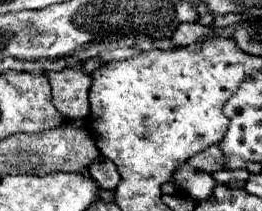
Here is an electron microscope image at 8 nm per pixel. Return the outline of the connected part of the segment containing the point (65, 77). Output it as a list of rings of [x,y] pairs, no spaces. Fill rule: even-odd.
[[[81,65],[63,71],[47,71],[51,81],[53,105],[65,119],[85,119],[89,115],[87,91],[91,77],[81,71]]]

